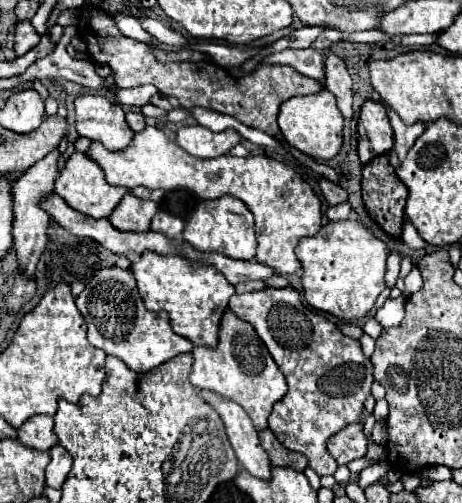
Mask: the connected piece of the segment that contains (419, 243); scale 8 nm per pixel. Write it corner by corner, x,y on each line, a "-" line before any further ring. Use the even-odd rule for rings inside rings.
408,219
404,221
404,231
402,231
402,241
410,247
410,249
424,249
424,241
422,237
418,237
418,231
414,229
414,225
408,223

